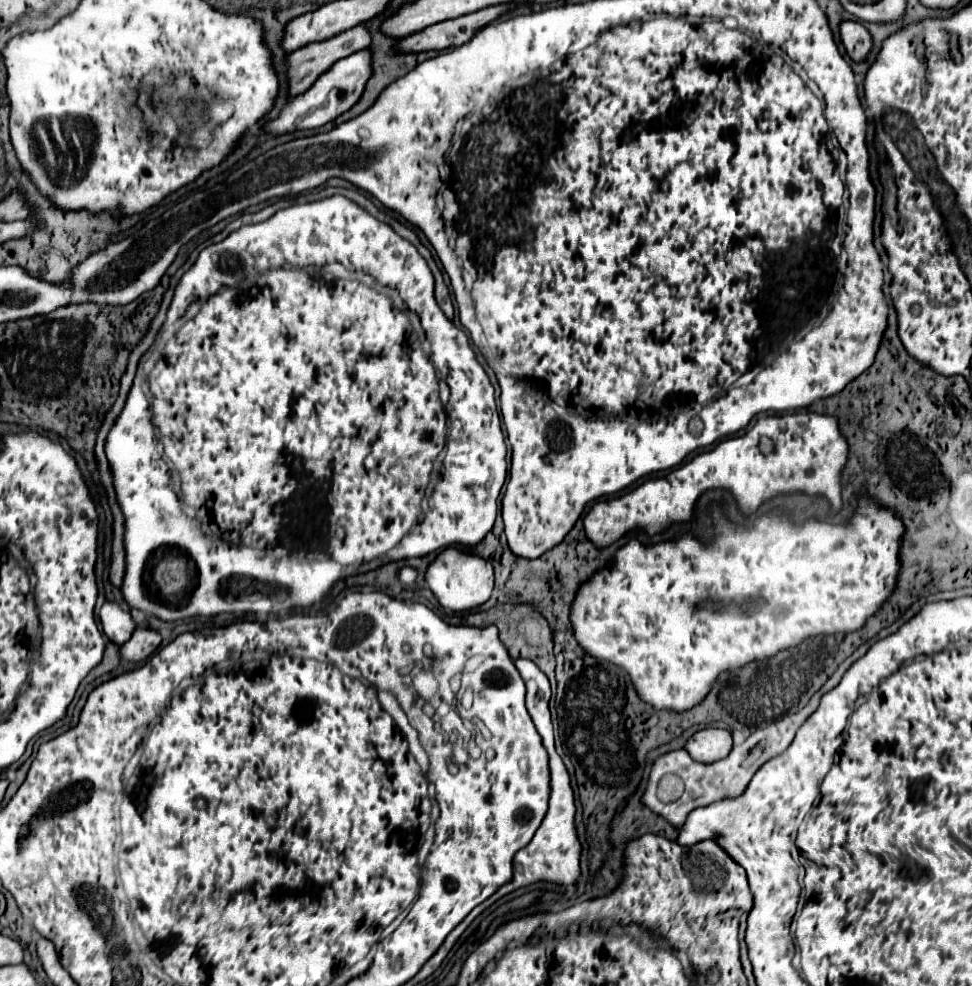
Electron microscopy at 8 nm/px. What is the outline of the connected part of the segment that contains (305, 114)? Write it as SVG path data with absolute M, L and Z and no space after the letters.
M365 48L365 50L355 52L353 56L347 56L347 58L339 60L339 62L335 62L335 64L309 88L309 92L293 98L293 102L291 102L285 110L281 110L279 118L269 120L269 122L265 124L265 128L263 128L265 134L277 136L277 134L295 132L295 130L321 128L321 126L325 126L327 122L331 122L331 120L335 120L337 116L341 116L341 114L345 114L347 110L351 110L351 108L359 102L359 98L361 98L361 94L363 94L363 90L365 90L365 84L367 84L367 80L369 80L371 74L373 74L373 60L371 60L371 56L373 56L373 52L371 52L369 48Z

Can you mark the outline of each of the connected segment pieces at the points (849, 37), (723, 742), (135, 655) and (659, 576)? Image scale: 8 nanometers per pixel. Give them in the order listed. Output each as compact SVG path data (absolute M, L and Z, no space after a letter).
M843 22L841 24L841 42L847 48L847 54L855 62L867 60L871 48L873 48L873 38L869 30L861 22Z
M705 728L695 732L685 750L691 754L691 758L699 760L699 762L717 762L723 760L733 748L733 740L731 734L727 730L721 728Z
M137 628L131 636L131 640L127 640L121 646L121 656L127 662L137 662L147 658L149 654L153 654L161 644L161 634L153 628Z
M867 498L859 500L855 516L845 526L831 526L827 522L817 520L807 520L801 526L791 524L787 518L781 518L779 514L767 514L757 518L751 528L739 528L723 518L721 504L711 506L711 516L717 532L713 544L701 544L691 534L685 534L675 542L659 542L649 548L645 548L639 540L629 540L621 550L617 550L613 568L599 570L595 578L581 586L573 602L571 622L575 628L575 638L579 640L581 648L595 658L603 658L625 668L641 700L647 700L649 704L653 704L653 708L671 708L675 712L683 712L687 708L693 708L699 700L703 700L703 696L707 696L707 688L711 688L711 680L715 680L715 676L719 676L719 672L725 672L727 668L739 668L751 660L769 658L781 648L797 646L807 636L851 632L855 628L861 628L867 622L867 618L871 618L879 610L879 606L887 600L895 586L895 572L899 572L899 532L903 532L903 524L895 520L893 512L879 512L877 504L867 504Z

